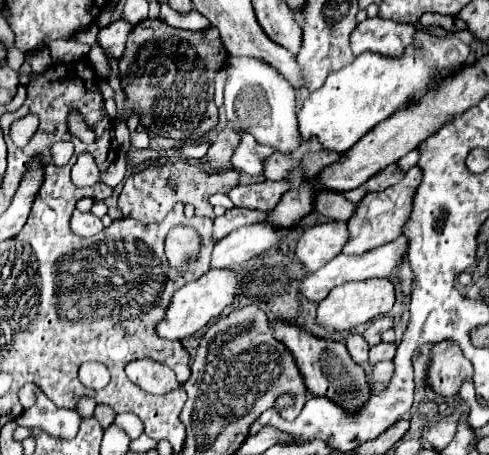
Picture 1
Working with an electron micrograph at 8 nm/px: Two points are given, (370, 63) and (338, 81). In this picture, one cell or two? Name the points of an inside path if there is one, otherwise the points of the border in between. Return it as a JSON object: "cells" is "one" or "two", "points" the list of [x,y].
{"cells":"one","points":[[356,73]]}

